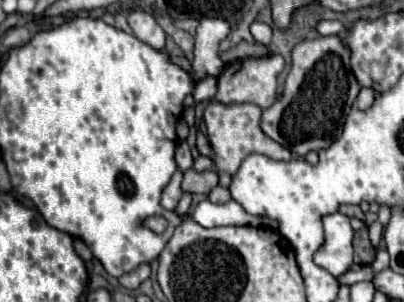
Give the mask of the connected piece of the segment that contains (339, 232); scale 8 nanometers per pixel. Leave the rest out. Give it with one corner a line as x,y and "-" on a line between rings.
334,212
324,218
324,246
314,254
314,262
332,276
344,274
352,264
352,236
348,216

